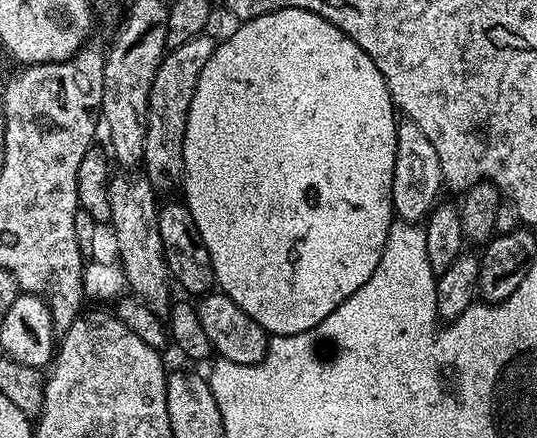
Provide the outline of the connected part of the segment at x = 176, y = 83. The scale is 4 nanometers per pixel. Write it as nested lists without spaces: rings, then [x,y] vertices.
[[[210,34],[192,38],[192,42],[184,42],[184,46],[169,49],[162,57],[156,70],[156,78],[152,82],[152,90],[148,98],[148,118],[146,119],[146,137],[144,138],[144,154],[141,163],[146,164],[144,174],[155,190],[170,180],[170,172],[181,173],[184,158],[184,134],[188,122],[188,106],[192,106],[192,94],[196,94],[196,82],[200,78],[200,70],[212,58],[216,40]]]

